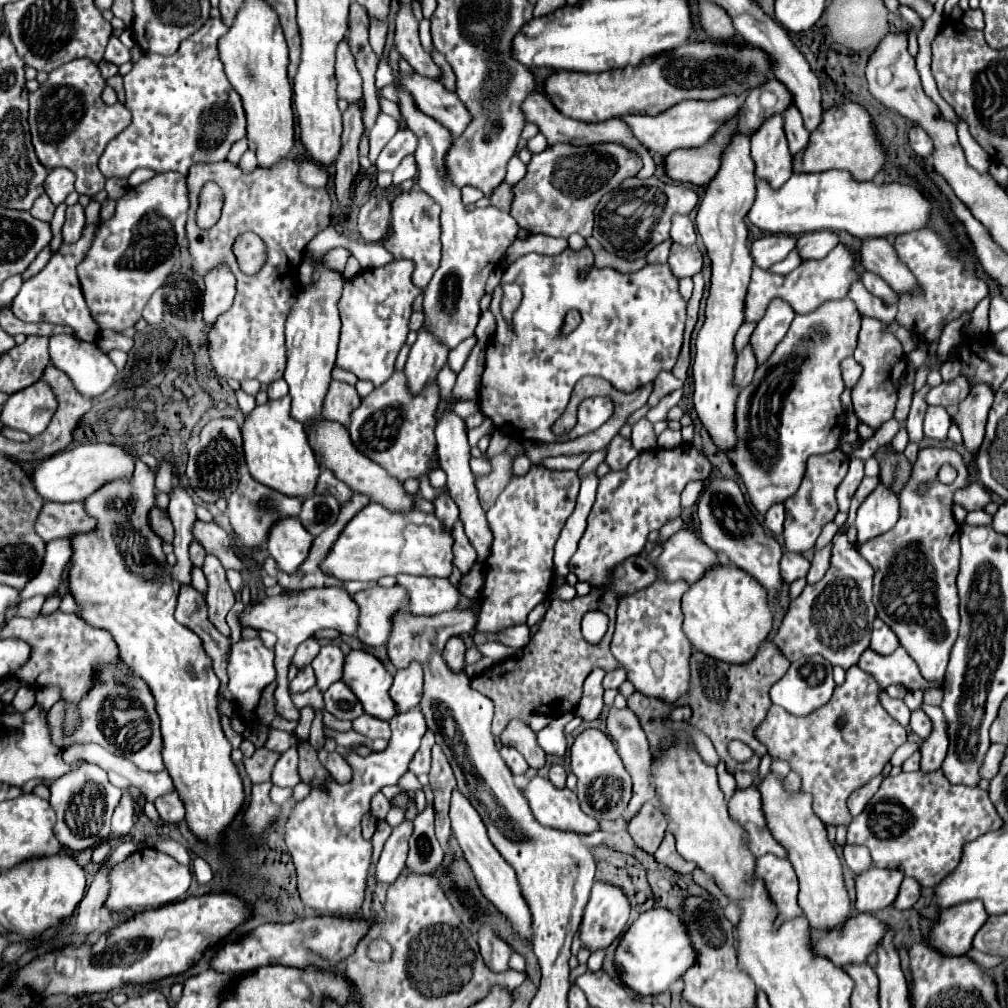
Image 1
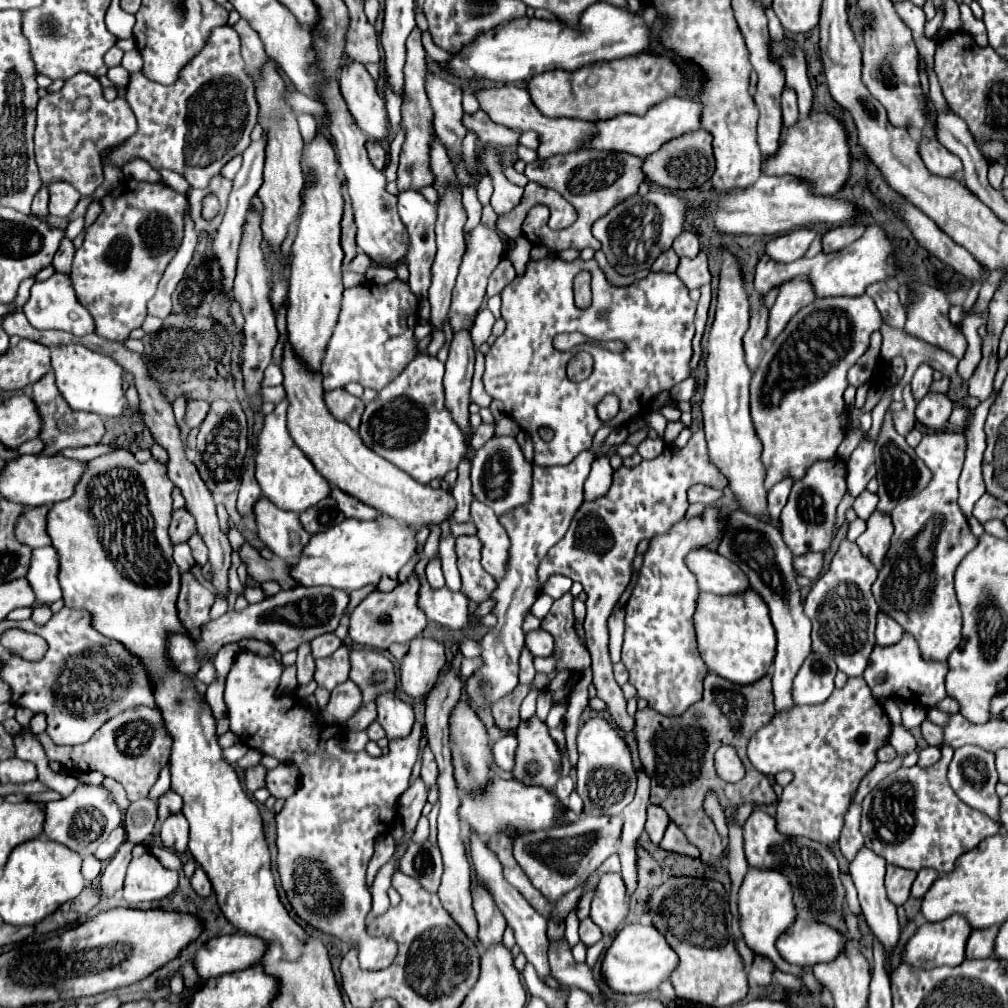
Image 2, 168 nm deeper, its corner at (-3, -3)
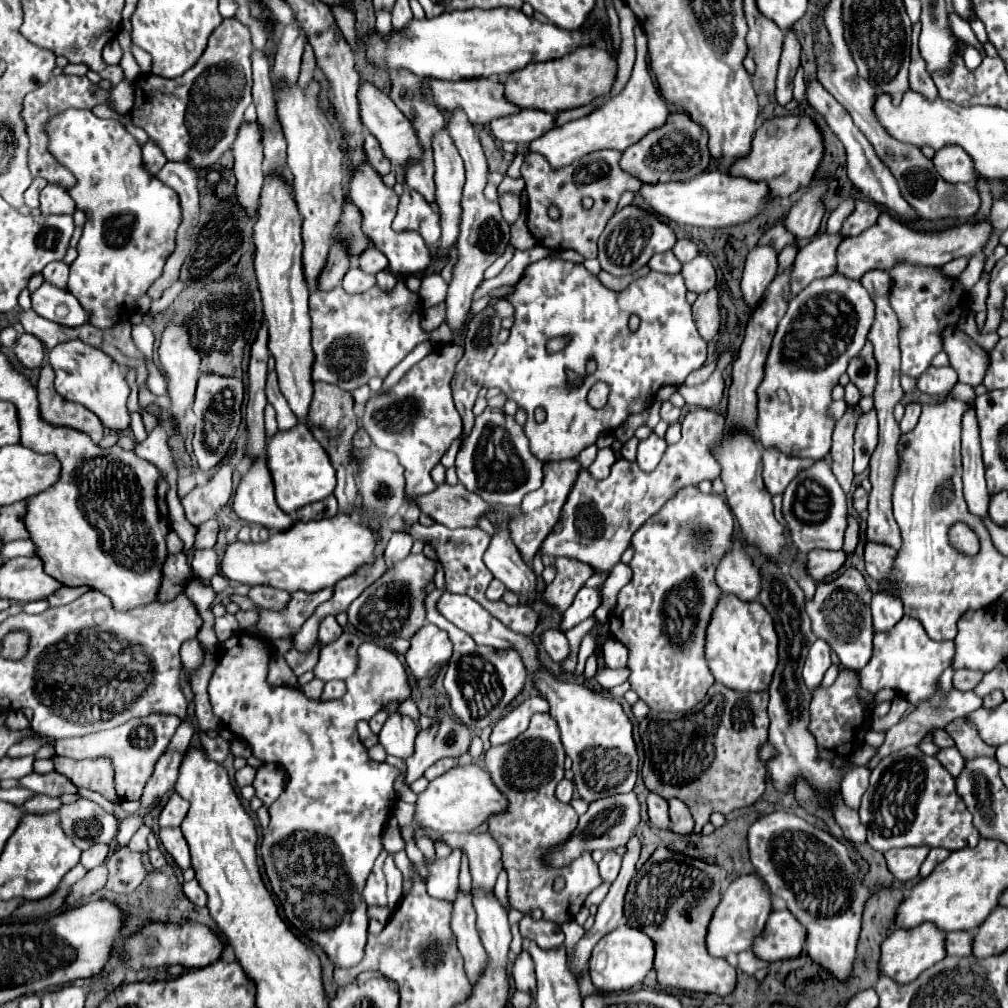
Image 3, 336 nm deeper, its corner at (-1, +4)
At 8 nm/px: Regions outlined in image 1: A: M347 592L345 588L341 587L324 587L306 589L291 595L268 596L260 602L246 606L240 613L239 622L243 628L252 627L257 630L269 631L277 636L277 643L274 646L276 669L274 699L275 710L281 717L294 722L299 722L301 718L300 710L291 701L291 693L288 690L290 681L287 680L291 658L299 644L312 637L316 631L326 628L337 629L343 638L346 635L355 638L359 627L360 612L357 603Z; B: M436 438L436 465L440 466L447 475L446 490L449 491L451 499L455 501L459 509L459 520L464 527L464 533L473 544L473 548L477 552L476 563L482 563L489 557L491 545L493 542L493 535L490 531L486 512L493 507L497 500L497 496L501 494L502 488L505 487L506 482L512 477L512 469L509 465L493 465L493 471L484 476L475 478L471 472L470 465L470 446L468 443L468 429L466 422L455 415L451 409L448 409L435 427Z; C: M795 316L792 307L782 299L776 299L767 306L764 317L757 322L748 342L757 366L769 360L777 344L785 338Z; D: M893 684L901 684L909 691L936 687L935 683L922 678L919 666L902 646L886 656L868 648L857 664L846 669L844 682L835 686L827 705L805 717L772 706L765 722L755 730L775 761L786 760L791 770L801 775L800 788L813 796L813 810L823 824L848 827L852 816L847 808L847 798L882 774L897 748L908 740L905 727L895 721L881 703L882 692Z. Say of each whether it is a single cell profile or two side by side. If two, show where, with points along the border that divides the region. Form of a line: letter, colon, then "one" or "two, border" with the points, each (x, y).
A: one
B: two, border (476, 479), (475, 488), (479, 504), (486, 511)
C: one
D: two, border (855, 664), (871, 674), (883, 690)

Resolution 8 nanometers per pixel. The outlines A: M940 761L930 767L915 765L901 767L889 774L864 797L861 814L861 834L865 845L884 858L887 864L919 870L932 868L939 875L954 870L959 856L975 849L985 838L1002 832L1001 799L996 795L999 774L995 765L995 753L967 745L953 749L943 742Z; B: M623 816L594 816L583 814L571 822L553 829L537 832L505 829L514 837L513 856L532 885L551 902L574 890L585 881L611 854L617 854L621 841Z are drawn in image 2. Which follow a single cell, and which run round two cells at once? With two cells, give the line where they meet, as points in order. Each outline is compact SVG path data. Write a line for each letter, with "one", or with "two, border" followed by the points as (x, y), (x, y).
A: two, border (954, 749), (953, 756), (946, 770), (946, 779), (951, 789), (961, 801), (1000, 823)
B: one

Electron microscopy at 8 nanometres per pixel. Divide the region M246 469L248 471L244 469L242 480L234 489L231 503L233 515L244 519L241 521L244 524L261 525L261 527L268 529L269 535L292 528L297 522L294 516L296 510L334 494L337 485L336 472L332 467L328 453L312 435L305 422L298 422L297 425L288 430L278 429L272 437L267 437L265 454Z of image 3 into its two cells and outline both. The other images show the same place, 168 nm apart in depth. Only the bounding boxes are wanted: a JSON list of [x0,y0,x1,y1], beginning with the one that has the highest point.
[[264,422,337,515],[232,456,297,535]]

